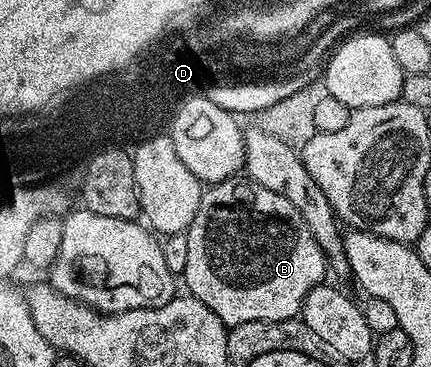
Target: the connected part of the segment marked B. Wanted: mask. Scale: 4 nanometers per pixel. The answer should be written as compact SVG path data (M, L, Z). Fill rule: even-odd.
M250 179L240 180L217 181L209 184L201 192L200 206L186 230L188 234L186 267L182 274L184 285L188 288L185 290L202 303L206 303L206 307L210 307L210 311L214 311L214 315L218 315L218 319L222 319L225 327L231 327L238 323L254 323L255 321L285 321L299 314L309 291L325 280L324 272L327 274L330 269L328 258L324 256L322 247L318 247L314 235L310 235L310 227L306 227L302 215L298 215L298 207L294 207L294 203L290 203L290 199L286 199L286 195L278 195L274 191L266 191L266 187L262 187Z

